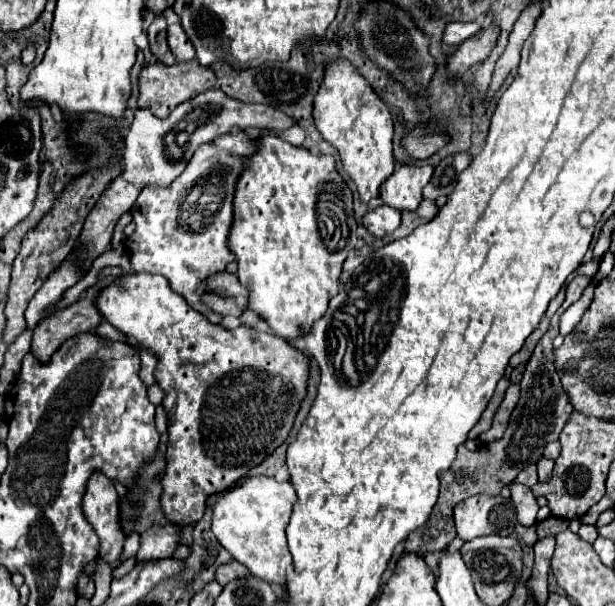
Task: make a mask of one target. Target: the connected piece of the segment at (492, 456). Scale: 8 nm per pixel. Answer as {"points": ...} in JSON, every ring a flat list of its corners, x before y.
{"points":[[575,276,569,284,567,284,567,296,565,302,561,304,561,308,555,312,555,316,551,318,551,326,549,330,543,334,543,338,537,342,523,378,521,378,521,396,519,402,515,406,515,410,511,412,507,430,503,434,503,438,489,442,489,444,481,444,477,450,467,450,465,446,459,448,455,462,451,464,451,474,455,476,451,484,443,484,441,482,441,492,439,492,439,500,433,508,433,514,429,516,429,520,415,532,411,532,405,540,405,552,403,554,417,554,417,556,425,556,429,552,439,552,443,550,449,540,455,536,455,526,453,526,453,506,469,496,475,494,499,494,501,488,505,484,511,484,517,474,521,470,525,470,527,466,535,464,541,456,543,456,543,448,545,444,553,442,559,438,559,432,563,430,573,406,569,402,569,396,565,394,561,380,559,380,559,372,555,368,555,358,553,358,553,338,559,334,559,318,561,314,581,298,581,292,585,290,585,286,589,284,589,278,585,276]]}

